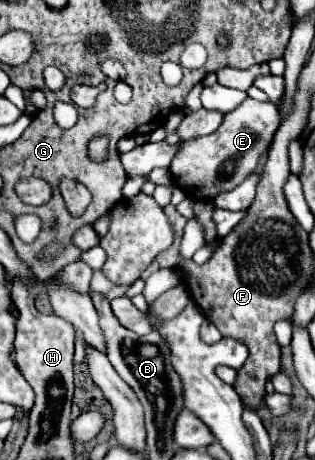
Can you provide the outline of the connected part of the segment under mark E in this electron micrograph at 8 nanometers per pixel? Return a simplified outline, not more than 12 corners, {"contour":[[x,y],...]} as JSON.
{"contour":[[245,99],[171,161],[177,187],[211,201],[241,185],[279,127]]}

